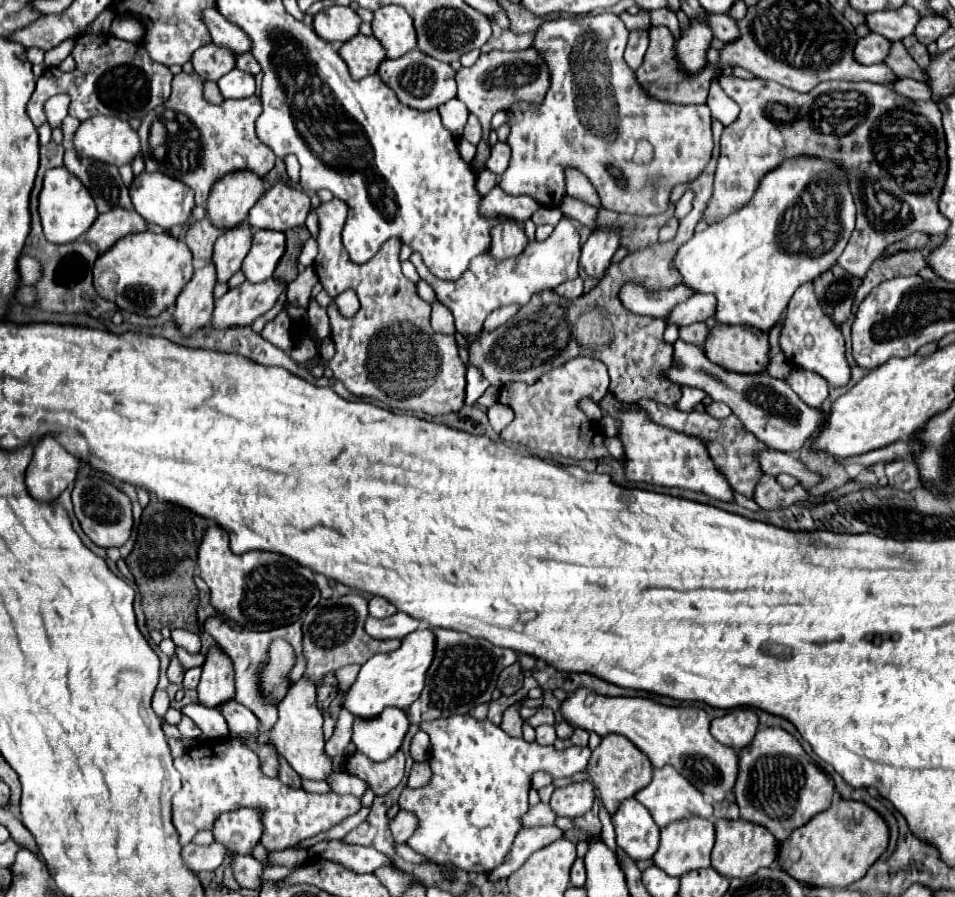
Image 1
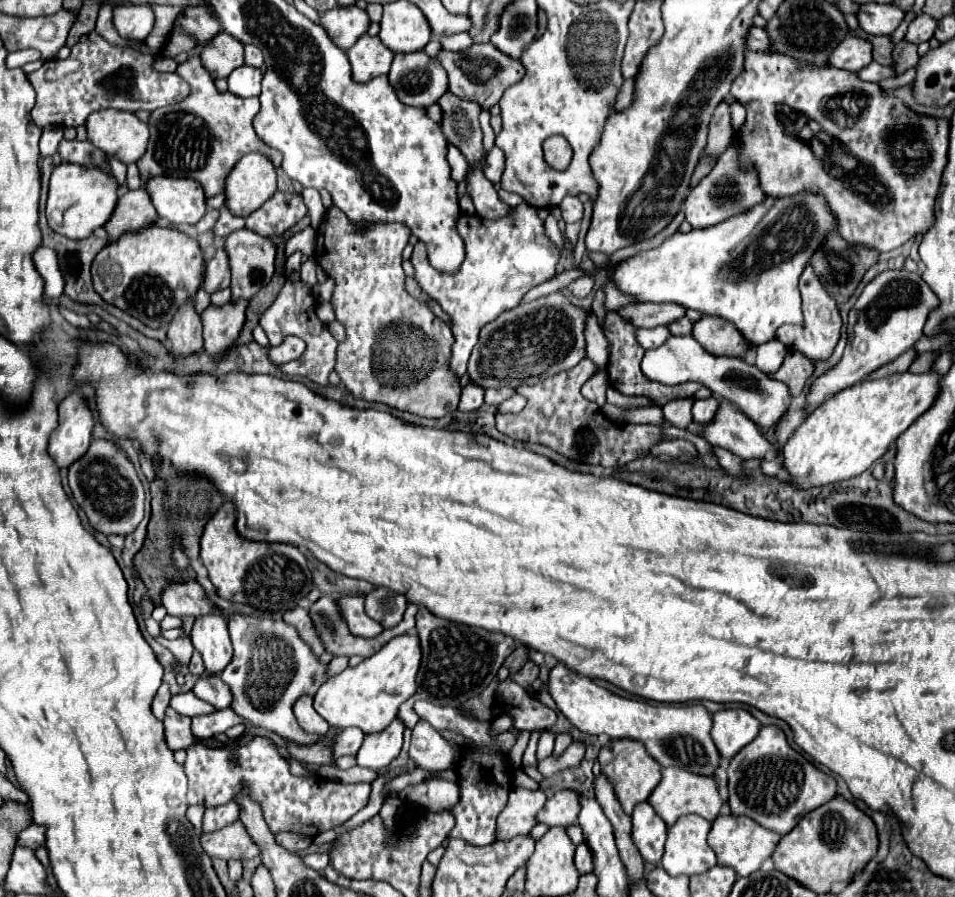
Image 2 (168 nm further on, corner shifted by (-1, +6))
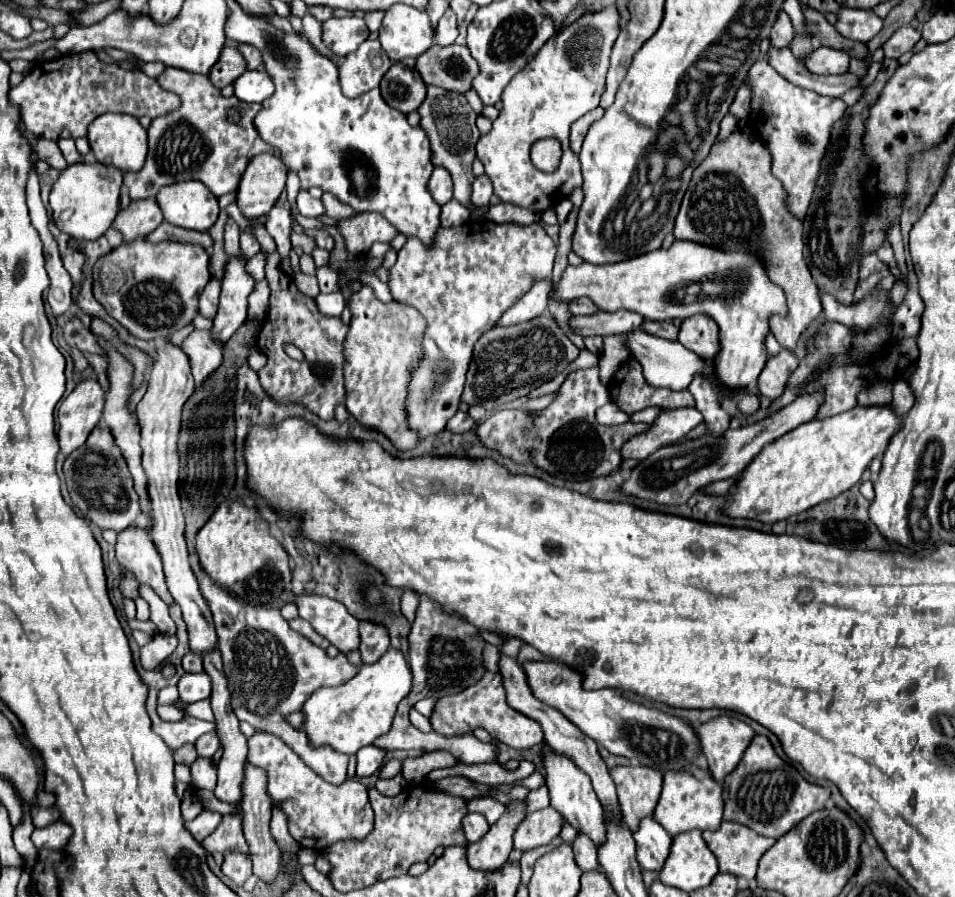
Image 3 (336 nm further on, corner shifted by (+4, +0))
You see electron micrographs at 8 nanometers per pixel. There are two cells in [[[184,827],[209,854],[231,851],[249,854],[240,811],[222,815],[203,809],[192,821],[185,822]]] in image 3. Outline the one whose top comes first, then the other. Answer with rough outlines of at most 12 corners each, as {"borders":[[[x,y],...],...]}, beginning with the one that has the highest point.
{"borders":[[[203,809],[184,827],[201,842],[215,831],[220,813]],[[240,811],[222,816],[201,841],[209,854],[249,854]]]}

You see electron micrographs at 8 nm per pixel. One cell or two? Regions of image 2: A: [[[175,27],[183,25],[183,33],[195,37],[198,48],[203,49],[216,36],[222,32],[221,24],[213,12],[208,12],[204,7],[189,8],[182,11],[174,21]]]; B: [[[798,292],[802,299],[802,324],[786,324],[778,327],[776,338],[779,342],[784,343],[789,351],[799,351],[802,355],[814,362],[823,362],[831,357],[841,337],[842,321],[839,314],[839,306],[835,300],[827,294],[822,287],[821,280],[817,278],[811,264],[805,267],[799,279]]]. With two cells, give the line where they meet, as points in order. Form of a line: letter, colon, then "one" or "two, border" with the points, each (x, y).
A: one
B: one

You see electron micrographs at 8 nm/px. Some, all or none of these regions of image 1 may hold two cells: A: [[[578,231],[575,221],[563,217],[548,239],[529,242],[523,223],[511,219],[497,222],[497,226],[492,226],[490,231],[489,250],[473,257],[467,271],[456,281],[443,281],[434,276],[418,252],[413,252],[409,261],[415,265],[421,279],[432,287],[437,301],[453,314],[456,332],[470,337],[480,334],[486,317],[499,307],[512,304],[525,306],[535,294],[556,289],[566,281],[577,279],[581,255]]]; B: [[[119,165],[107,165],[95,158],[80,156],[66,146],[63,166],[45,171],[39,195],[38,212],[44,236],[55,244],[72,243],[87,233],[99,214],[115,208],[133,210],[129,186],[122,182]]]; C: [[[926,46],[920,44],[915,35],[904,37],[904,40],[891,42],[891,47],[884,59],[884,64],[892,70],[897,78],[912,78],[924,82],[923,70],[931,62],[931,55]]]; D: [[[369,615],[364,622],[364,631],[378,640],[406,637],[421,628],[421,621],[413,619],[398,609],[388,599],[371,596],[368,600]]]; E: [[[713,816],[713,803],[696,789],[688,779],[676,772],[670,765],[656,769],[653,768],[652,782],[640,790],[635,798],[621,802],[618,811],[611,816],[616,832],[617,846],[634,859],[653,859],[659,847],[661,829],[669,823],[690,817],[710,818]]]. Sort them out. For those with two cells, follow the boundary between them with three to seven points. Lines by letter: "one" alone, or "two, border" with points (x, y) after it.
A: two, border (528, 241), (518, 254), (500, 260), (488, 251)
B: two, border (62, 166), (67, 168), (87, 188), (99, 213)
C: two, border (900, 42), (903, 44), (908, 55), (922, 70)
D: two, border (397, 612), (385, 618), (376, 618), (369, 615)
E: two, border (634, 798), (647, 810), (660, 830)

